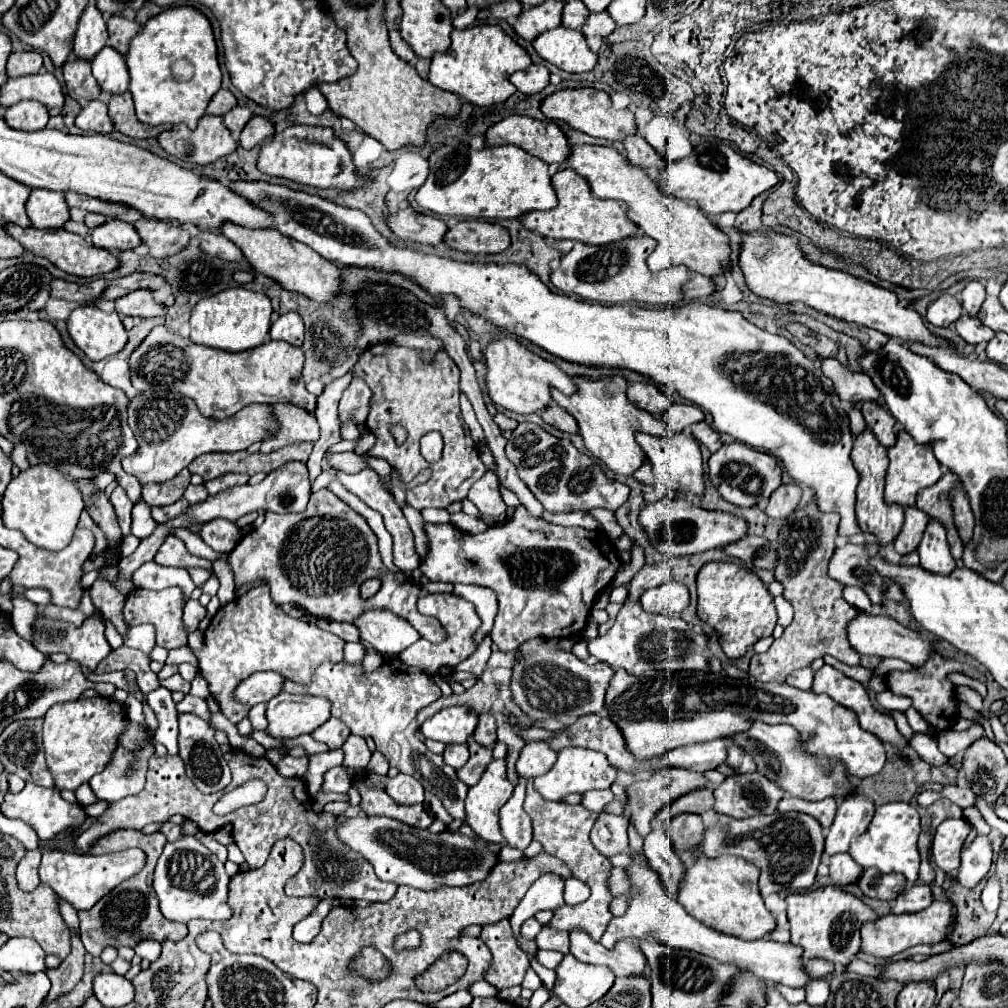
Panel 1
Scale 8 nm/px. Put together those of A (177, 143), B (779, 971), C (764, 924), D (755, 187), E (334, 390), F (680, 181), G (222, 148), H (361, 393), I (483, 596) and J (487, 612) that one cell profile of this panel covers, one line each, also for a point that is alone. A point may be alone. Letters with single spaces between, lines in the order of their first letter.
A G
B
C
D F
E
H
I J

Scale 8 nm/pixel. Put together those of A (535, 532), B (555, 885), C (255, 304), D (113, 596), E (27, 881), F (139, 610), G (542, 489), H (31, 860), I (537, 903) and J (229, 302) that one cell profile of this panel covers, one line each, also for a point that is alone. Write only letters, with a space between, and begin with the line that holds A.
A
B I
C J
D
E H
F
G

